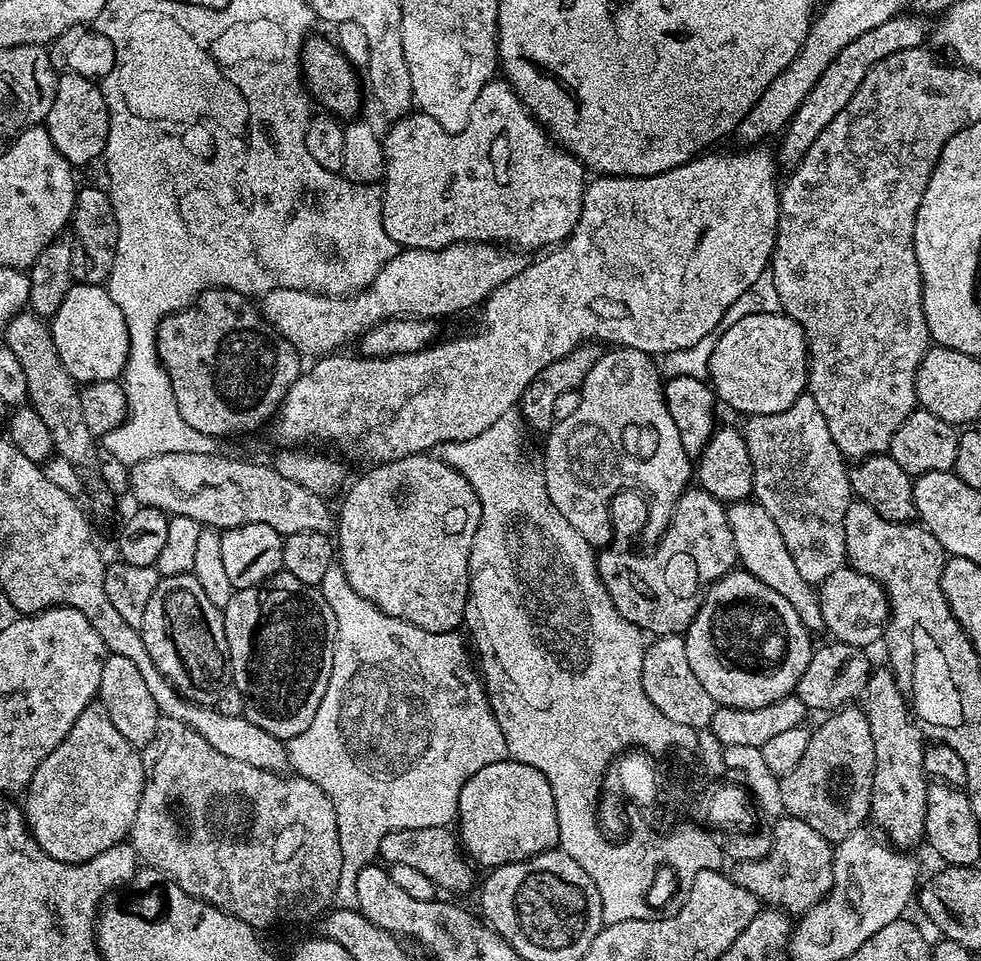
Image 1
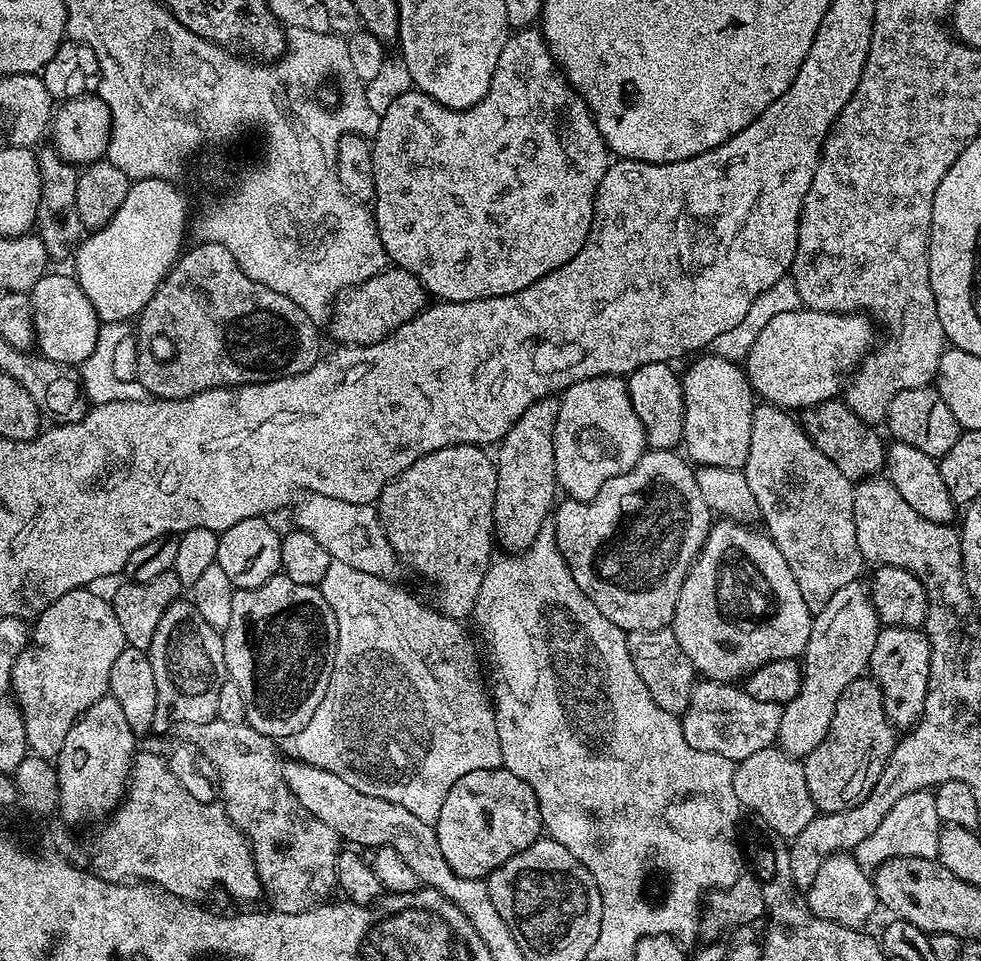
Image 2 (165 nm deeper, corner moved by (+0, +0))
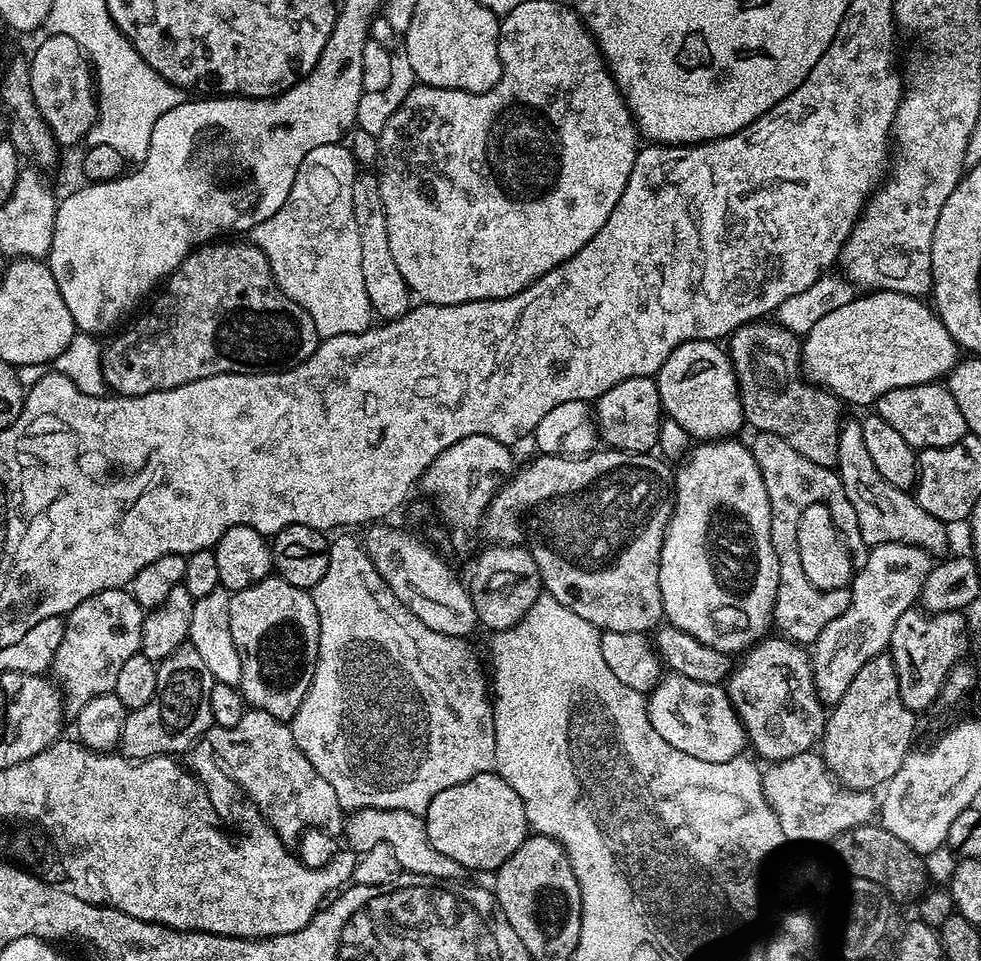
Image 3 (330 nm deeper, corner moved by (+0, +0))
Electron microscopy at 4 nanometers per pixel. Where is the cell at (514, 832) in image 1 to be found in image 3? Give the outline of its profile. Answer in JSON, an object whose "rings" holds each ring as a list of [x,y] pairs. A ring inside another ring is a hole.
{"rings":[[[495,771],[483,772],[442,794],[434,794],[422,814],[424,829],[434,846],[446,858],[454,858],[466,870],[495,873],[506,858],[528,839],[530,829],[522,798]]]}

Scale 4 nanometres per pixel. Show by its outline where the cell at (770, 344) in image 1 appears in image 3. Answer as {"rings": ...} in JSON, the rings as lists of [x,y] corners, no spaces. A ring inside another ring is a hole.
{"rings":[[[872,290],[867,294],[857,295],[856,299],[846,302],[846,306],[838,306],[838,310],[830,310],[830,314],[826,314],[826,318],[818,318],[818,322],[814,322],[814,326],[810,326],[810,330],[802,340],[803,375],[811,383],[825,388],[827,392],[831,392],[837,400],[845,405],[868,404],[868,406],[872,406],[882,398],[882,394],[886,394],[890,390],[916,388],[920,384],[943,381],[951,372],[953,366],[961,359],[961,356],[962,352],[956,343],[956,339],[952,337],[950,330],[946,330],[946,326],[940,320],[940,315],[936,313],[935,307],[927,299],[919,296],[907,296],[901,292],[885,292],[883,290]]]}

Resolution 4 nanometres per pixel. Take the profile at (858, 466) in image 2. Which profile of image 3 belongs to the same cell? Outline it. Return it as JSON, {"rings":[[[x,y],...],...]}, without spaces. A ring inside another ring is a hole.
{"rings":[[[768,322],[743,324],[732,333],[726,344],[726,351],[731,356],[736,371],[736,384],[740,388],[740,401],[744,407],[745,421],[749,425],[753,424],[756,432],[778,434],[778,438],[790,442],[790,446],[794,446],[794,450],[798,450],[802,458],[810,458],[810,462],[818,462],[818,466],[832,468],[838,454],[838,438],[842,423],[841,401],[825,388],[802,378],[801,337],[778,323],[764,323]]]}

